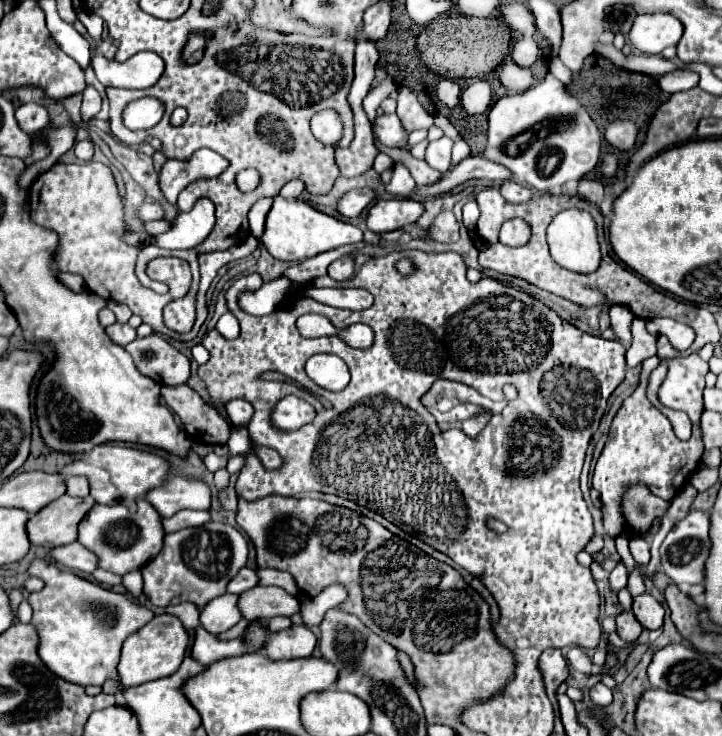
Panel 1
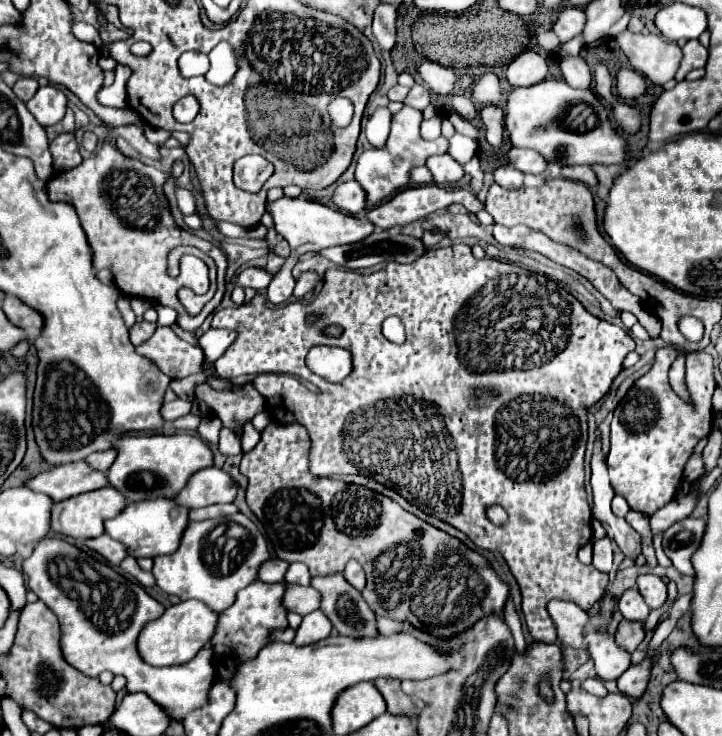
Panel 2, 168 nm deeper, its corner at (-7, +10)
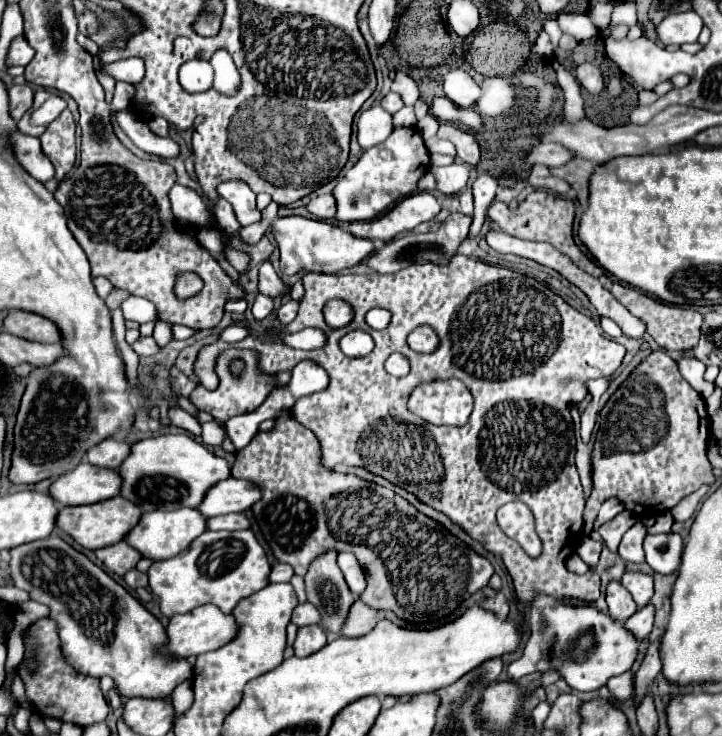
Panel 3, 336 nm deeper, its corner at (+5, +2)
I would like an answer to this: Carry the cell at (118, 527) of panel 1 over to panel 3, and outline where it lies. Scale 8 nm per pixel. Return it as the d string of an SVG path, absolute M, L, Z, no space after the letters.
M194 508L172 510L172 512L156 510L152 514L142 514L140 522L126 534L124 540L128 542L128 546L138 550L142 554L142 558L168 560L168 558L176 556L180 550L184 550L188 546L188 542L192 542L192 538L198 538L198 534L204 530L206 530L206 518Z

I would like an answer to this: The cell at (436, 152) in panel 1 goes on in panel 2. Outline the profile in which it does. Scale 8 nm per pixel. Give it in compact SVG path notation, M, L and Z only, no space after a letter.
M404 106L392 118L392 130L386 140L386 146L378 152L364 152L358 158L354 178L356 178L356 182L360 182L360 186L366 194L366 208L374 208L390 194L396 194L400 188L406 188L410 184L412 168L426 164L426 160L432 154L444 154L448 150L449 141L444 136L440 136L434 142L424 140L420 136L420 122L422 122L422 112L412 106Z

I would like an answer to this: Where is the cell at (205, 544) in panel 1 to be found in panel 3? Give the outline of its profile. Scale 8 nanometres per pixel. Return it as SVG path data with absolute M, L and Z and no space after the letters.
M206 530L178 556L154 562L148 570L148 578L150 590L160 598L160 612L170 618L204 604L214 604L224 614L230 614L240 598L268 586L268 572L270 564L266 554L250 530Z

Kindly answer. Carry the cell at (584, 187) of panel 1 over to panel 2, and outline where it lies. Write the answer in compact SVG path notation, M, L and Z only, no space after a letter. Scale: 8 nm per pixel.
M562 166L560 168L560 174L568 180L578 180L578 182L584 182L588 188L596 188L598 186L598 180L596 180L596 174L592 172L592 168L588 166Z

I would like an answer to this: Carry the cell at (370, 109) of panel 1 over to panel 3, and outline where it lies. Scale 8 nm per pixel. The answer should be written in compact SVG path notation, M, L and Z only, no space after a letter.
M450 164L450 166L430 166L428 170L434 178L436 178L436 190L442 194L456 194L460 190L464 190L468 176L470 176L470 168L468 166L458 166L458 164Z

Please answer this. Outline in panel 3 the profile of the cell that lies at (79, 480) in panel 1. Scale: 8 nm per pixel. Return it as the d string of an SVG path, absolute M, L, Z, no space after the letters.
M104 440L98 446L94 446L88 452L88 462L100 468L112 468L116 470L116 466L120 466L120 462L128 456L130 444L126 444L124 440Z

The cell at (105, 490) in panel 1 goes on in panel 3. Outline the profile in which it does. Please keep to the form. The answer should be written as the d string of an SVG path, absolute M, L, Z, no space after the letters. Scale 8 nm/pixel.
M162 434L162 436L152 436L152 438L132 444L130 456L120 464L118 474L122 478L120 496L130 500L132 504L140 506L144 512L150 512L150 510L178 510L184 506L190 506L190 508L198 506L200 500L204 498L204 490L208 490L208 486L228 478L230 470L228 470L226 458L214 456L206 446L196 442L192 436L188 436L188 434Z

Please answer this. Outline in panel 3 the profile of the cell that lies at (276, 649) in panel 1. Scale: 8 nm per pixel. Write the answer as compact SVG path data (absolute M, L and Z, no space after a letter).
M302 626L298 628L296 642L294 642L294 654L296 656L310 656L318 652L326 644L326 632L320 630L320 626Z

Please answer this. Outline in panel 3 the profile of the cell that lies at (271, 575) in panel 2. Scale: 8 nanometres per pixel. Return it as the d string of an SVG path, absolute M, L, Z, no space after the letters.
M274 564L270 574L268 574L268 580L274 584L274 582L288 582L292 578L292 568L288 564Z

